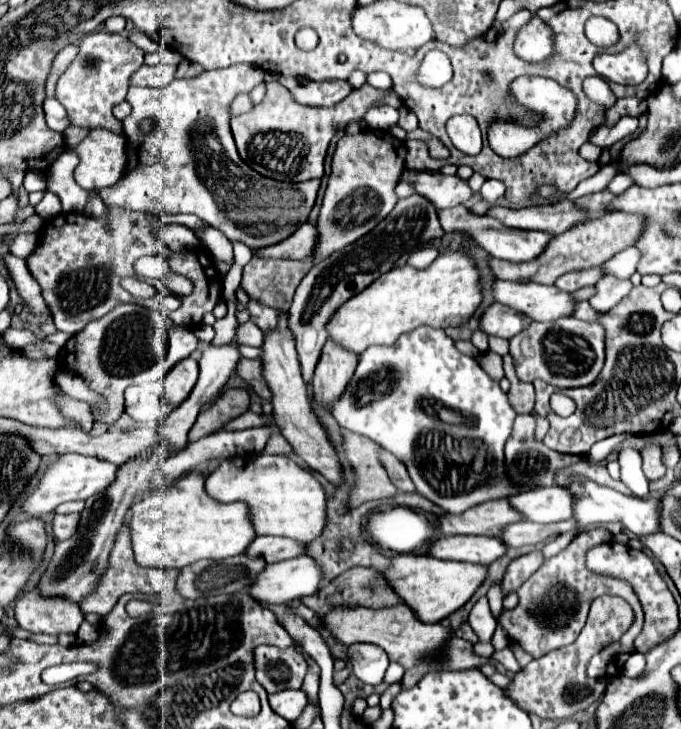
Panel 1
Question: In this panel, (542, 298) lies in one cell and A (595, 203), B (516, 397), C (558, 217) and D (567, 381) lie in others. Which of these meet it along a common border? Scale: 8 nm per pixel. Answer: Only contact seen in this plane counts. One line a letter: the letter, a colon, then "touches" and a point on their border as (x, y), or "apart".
A: touches (525, 281)
B: apart
C: apart
D: touches (554, 320)

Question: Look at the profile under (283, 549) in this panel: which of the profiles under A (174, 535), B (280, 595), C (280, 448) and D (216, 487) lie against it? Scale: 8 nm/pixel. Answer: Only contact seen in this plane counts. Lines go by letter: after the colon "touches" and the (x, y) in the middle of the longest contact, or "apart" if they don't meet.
A: touches (249, 545)
B: touches (286, 559)
C: apart
D: touches (284, 537)

